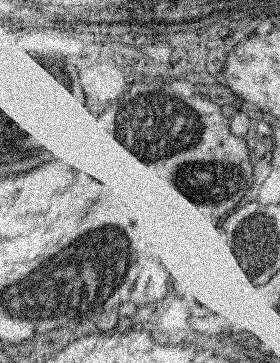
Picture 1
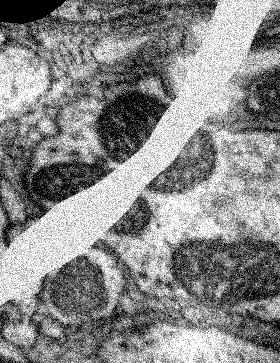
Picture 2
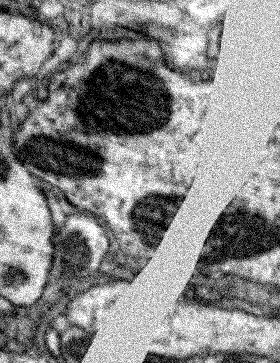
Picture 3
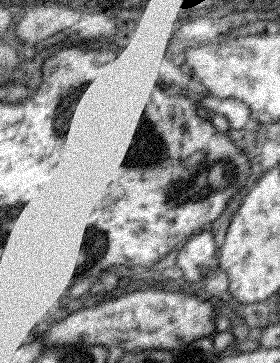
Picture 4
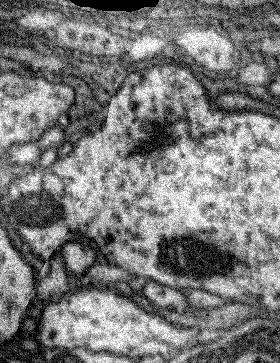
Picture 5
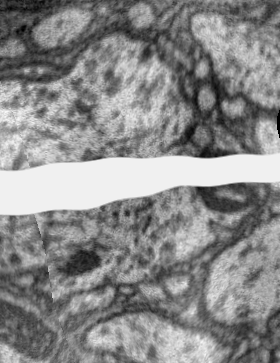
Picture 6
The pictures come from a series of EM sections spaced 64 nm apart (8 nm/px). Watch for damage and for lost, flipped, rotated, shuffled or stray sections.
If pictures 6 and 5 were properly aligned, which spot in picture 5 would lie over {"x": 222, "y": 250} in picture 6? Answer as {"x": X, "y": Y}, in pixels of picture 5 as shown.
{"x": 29, "y": 263}

